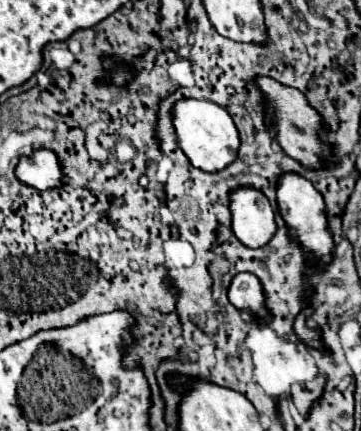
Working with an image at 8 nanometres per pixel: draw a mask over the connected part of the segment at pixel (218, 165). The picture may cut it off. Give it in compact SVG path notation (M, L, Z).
M179 99L173 105L173 127L177 143L193 167L203 171L221 171L235 161L239 149L239 135L231 115L221 105L201 99Z

